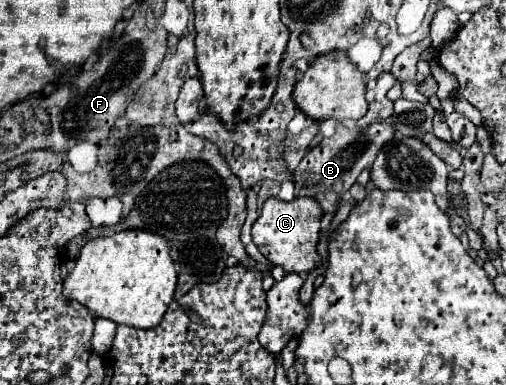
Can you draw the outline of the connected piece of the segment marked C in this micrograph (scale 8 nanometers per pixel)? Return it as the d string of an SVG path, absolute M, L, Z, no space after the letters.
M298 197L290 203L268 199L262 207L260 217L252 225L252 239L260 253L274 265L282 267L286 273L308 273L320 265L320 255L316 247L320 239L322 215L322 207L316 203L316 199Z

